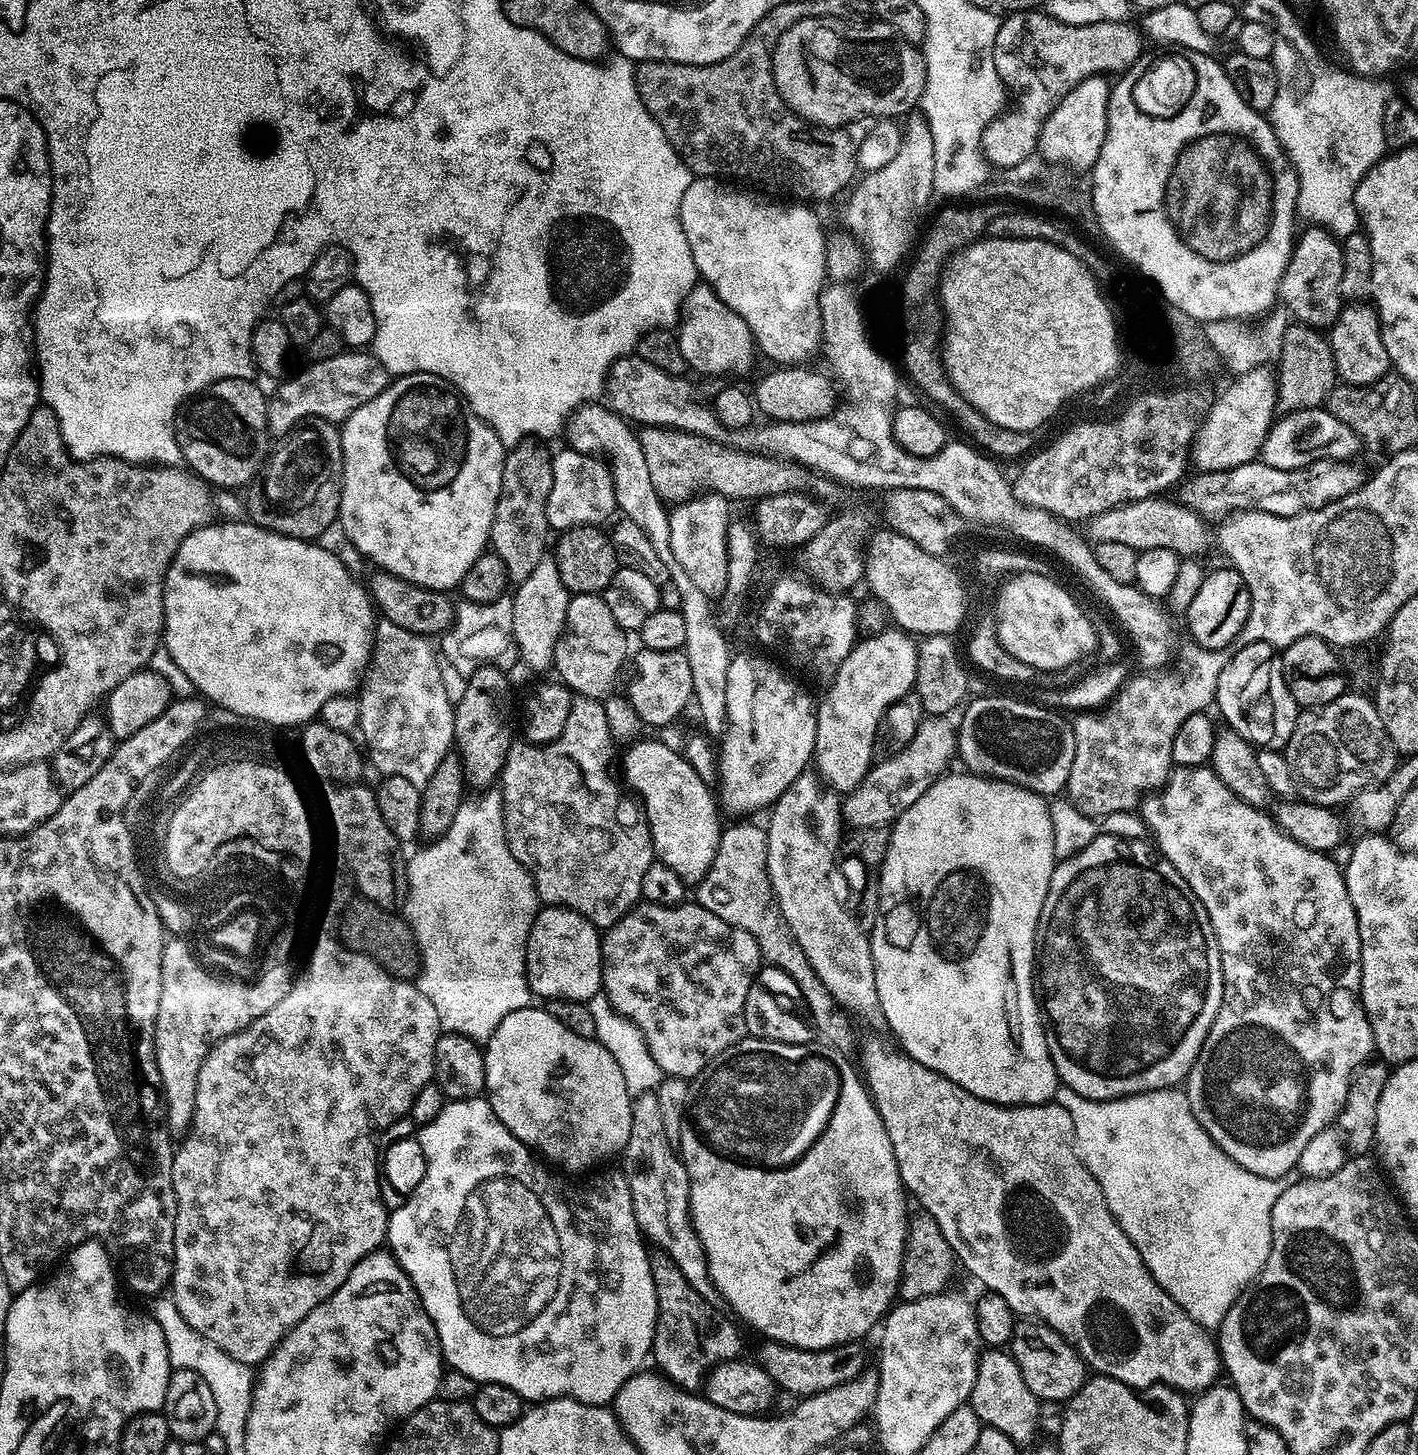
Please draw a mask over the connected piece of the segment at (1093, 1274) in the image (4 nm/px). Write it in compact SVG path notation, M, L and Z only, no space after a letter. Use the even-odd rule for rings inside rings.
M872 1036L861 1046L859 1067L862 1069L862 1079L868 1095L876 1103L878 1114L886 1126L886 1134L890 1134L890 1146L894 1146L894 1158L898 1162L900 1181L910 1193L911 1199L913 1201L916 1199L920 1203L917 1205L931 1214L938 1222L938 1226L942 1226L942 1234L946 1234L946 1242L950 1242L952 1251L955 1252L962 1268L965 1268L974 1279L981 1280L987 1291L1002 1294L1002 1298L1006 1298L1006 1302L1017 1317L1035 1318L1037 1321L1049 1324L1055 1332L1061 1332L1064 1339L1075 1348L1093 1373L1109 1376L1128 1388L1137 1390L1145 1390L1144 1388L1150 1387L1151 1384L1156 1384L1155 1386L1175 1388L1176 1391L1185 1394L1199 1394L1204 1389L1213 1387L1218 1380L1216 1375L1221 1375L1222 1372L1217 1341L1213 1337L1211 1340L1208 1337L1211 1335L1194 1323L1186 1314L1186 1310L1182 1310L1182 1306L1178 1306L1178 1302L1174 1302L1174 1298L1170 1298L1170 1294L1166 1294L1166 1290L1162 1290L1162 1286L1154 1282L1150 1270L1146 1270L1146 1262L1142 1262L1142 1254L1138 1254L1134 1242L1126 1238L1122 1226L1118 1226L1114 1214L1110 1214L1106 1206L1106 1198L1102 1198L1102 1190L1094 1174L1086 1170L1086 1166L1076 1152L1074 1122L1067 1110L1055 1102L1015 1106L991 1104L988 1100L962 1090L962 1086L950 1082L942 1074L922 1066L922 1062L908 1055L895 1043L892 1044L887 1044L880 1036Z

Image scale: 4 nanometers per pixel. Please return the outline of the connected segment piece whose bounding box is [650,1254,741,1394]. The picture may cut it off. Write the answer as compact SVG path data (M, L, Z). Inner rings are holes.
M663 1254L653 1255L650 1259L650 1274L654 1278L654 1290L656 1291L656 1333L652 1339L651 1359L656 1359L655 1367L667 1379L671 1380L678 1388L693 1394L699 1393L705 1387L709 1373L719 1364L725 1364L727 1360L737 1359L740 1352L740 1332L736 1329L735 1319L727 1320L715 1307L713 1301L702 1298L686 1277L682 1270L674 1266L674 1262Z

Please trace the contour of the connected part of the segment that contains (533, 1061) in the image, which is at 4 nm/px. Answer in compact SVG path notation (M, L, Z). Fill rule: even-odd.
M529 1006L522 1010L514 1010L514 1014L507 1014L506 1018L499 1022L497 1028L493 1030L492 1036L486 1041L486 1047L484 1048L486 1099L490 1102L494 1114L498 1114L498 1122L502 1122L502 1126L506 1126L506 1130L510 1130L510 1134L514 1134L514 1138L518 1138L526 1147L531 1148L533 1153L539 1154L545 1161L553 1160L553 1162L548 1162L565 1173L584 1174L587 1173L584 1172L587 1168L592 1168L595 1164L610 1159L611 1156L619 1157L623 1153L626 1142L630 1142L630 1122L632 1121L634 1097L631 1092L626 1090L626 1078L622 1078L622 1066L618 1066L618 1062L614 1062L614 1054L610 1054L610 1050L606 1050L606 1046L602 1046L597 1039L578 1038L578 1034L566 1030L566 1026L562 1026L562 1022L558 1022L558 1018L550 1018L547 1007L536 1007Z

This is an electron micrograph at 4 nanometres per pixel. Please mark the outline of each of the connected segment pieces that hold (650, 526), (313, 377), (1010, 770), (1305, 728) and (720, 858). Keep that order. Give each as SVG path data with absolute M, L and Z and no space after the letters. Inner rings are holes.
M593 402L577 409L575 414L569 417L566 425L567 436L569 447L576 452L608 458L619 513L625 519L636 522L646 532L657 555L660 555L661 561L665 563L669 576L673 572L680 572L682 566L678 565L678 560L674 558L673 551L670 549L669 511L660 499L660 495L654 490L650 470L647 469L646 458L643 457L639 435L631 425L613 412L611 407Z
M345 350L336 357L313 360L308 366L297 376L289 375L281 379L277 383L281 384L277 386L276 393L271 393L268 401L269 433L287 434L309 418L346 421L350 414L354 414L354 410L358 410L358 406L366 406L370 398L378 398L378 394L382 394L382 390L386 390L390 383L386 366L368 350Z
M991 694L988 697L969 699L963 712L964 717L958 720L958 756L959 759L964 759L964 764L968 767L965 769L971 775L987 776L990 780L1005 780L1029 788L1045 798L1055 797L1065 791L1074 760L1075 742L1071 723L1064 721L1059 711L1040 704L1027 704L1024 700L1011 700L1008 696Z
M1345 694L1334 698L1334 702L1326 702L1317 708L1303 709L1297 715L1294 734L1290 734L1290 742L1282 753L1292 777L1295 780L1295 791L1299 799L1309 804L1339 806L1351 801L1366 788L1375 788L1384 784L1396 769L1398 753L1386 734L1386 726L1382 726L1382 718L1378 718L1378 710L1371 699L1364 696Z
M732 824L729 828L727 825L720 833L718 854L714 854L714 862L710 870L706 870L706 878L695 885L694 892L695 903L710 910L710 914L718 914L722 922L738 930L746 930L746 934L758 942L765 965L781 968L790 974L790 978L794 978L794 982L798 982L798 990L802 990L815 1035L829 1048L845 1054L851 1053L852 1026L848 1022L849 1015L836 1003L830 990L822 986L822 978L814 974L810 958L802 954L802 946L798 946L776 901L768 873L767 831L756 824Z

